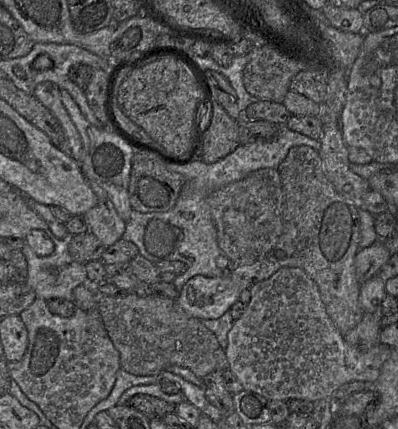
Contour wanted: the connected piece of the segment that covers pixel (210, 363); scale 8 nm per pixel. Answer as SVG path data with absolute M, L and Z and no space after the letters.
M129 293L125 297L101 296L97 310L104 327L120 356L120 368L135 376L157 376L168 367L189 369L201 381L208 374L228 369L225 350L216 336L199 319L187 315L174 299L151 294L140 297Z

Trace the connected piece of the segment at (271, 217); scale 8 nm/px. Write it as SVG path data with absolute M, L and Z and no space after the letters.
M262 168L249 173L245 178L229 183L208 196L212 220L217 230L217 241L222 251L236 266L250 265L265 258L283 232L284 193L277 169Z

